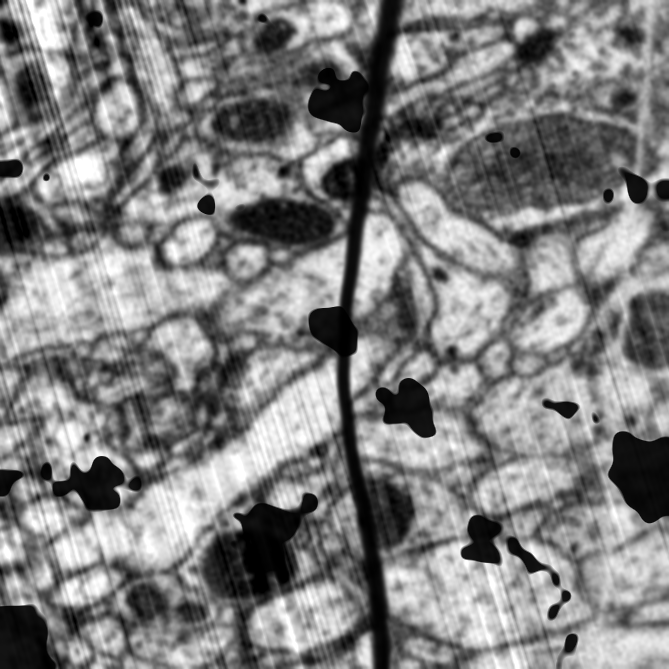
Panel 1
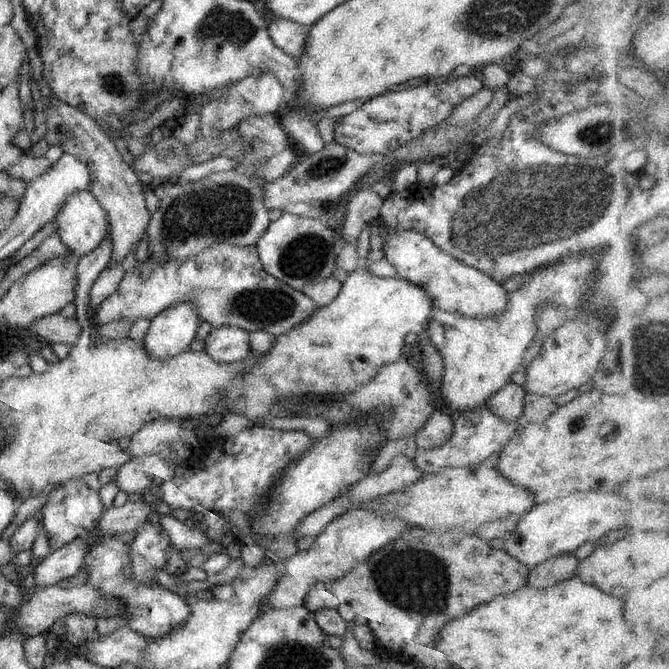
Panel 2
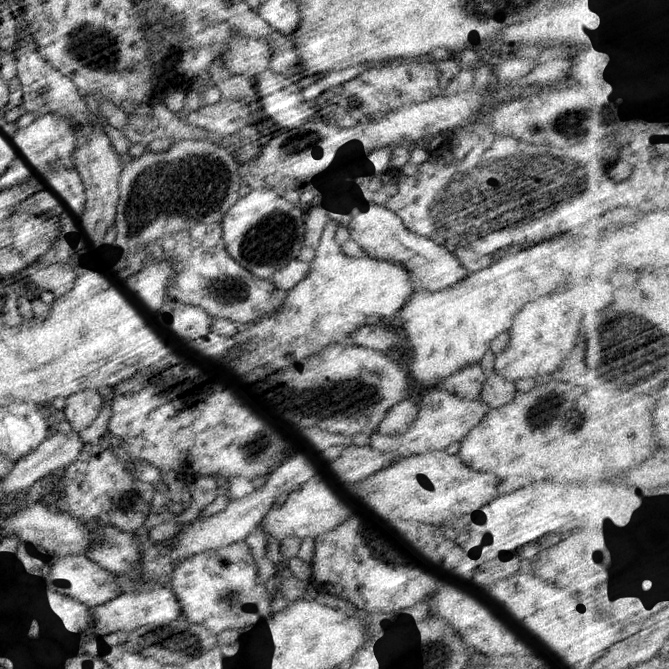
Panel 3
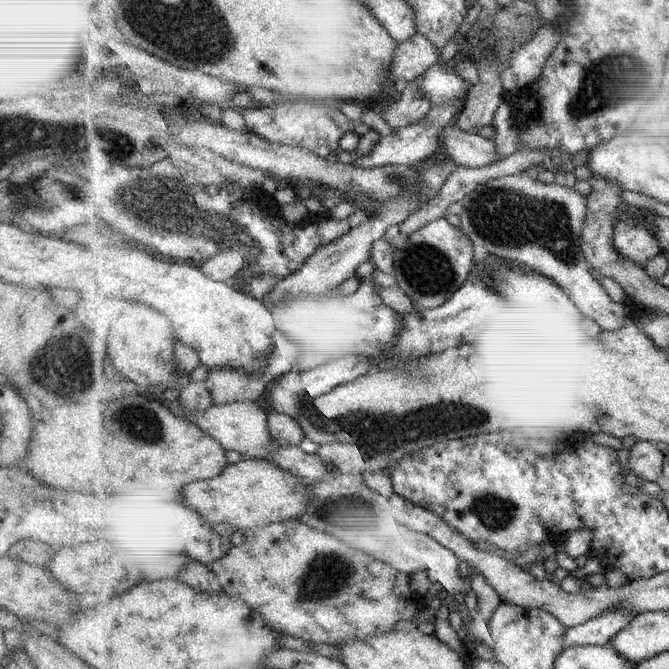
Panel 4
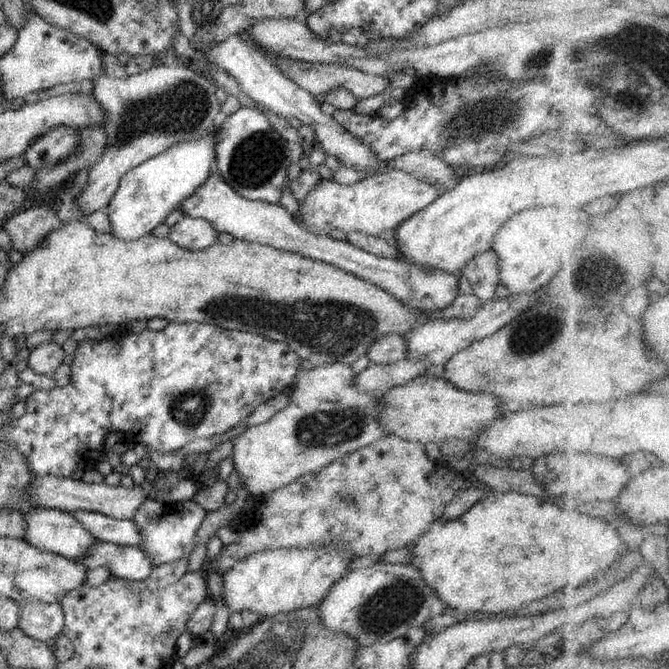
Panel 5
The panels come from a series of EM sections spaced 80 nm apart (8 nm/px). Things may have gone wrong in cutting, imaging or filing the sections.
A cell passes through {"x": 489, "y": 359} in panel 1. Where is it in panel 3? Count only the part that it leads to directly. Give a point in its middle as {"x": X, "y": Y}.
{"x": 467, "y": 383}

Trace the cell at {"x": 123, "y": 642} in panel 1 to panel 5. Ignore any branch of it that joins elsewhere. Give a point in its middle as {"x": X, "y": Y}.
{"x": 41, "y": 622}

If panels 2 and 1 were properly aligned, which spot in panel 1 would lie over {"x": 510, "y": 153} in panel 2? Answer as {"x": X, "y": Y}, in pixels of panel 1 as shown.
{"x": 529, "y": 104}

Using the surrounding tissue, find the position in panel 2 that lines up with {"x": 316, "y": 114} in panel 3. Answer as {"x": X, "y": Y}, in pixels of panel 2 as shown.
{"x": 340, "y": 136}

